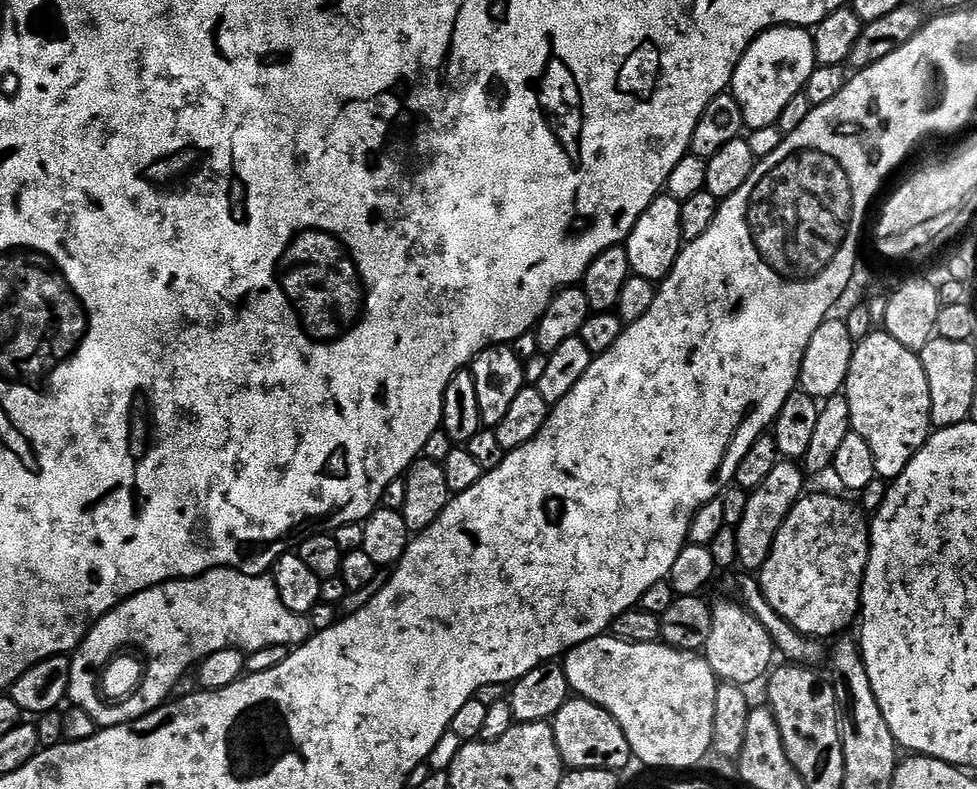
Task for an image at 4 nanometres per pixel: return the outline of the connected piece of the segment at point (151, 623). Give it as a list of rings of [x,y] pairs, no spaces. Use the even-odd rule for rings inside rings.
[[[211,568],[200,576],[168,580],[165,584],[156,584],[120,601],[93,623],[71,653],[68,700],[90,714],[100,728],[130,724],[165,703],[172,696],[172,688],[178,678],[212,652],[238,648],[247,654],[274,646],[303,644],[310,635],[307,619],[282,606],[276,583],[267,575],[247,576],[246,573],[239,568]],[[124,642],[144,646],[144,654],[150,658],[150,672],[144,688],[136,698],[132,698],[130,704],[118,706],[118,710],[90,704],[92,670],[100,668],[102,660]]]

